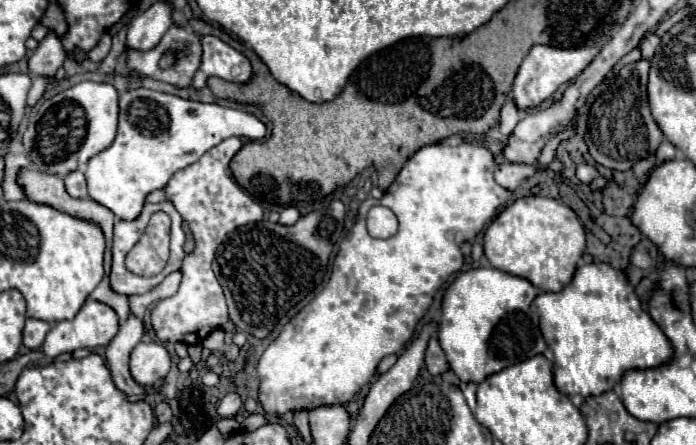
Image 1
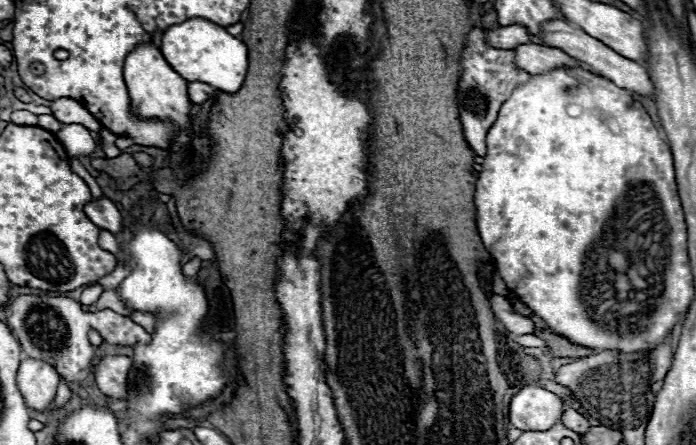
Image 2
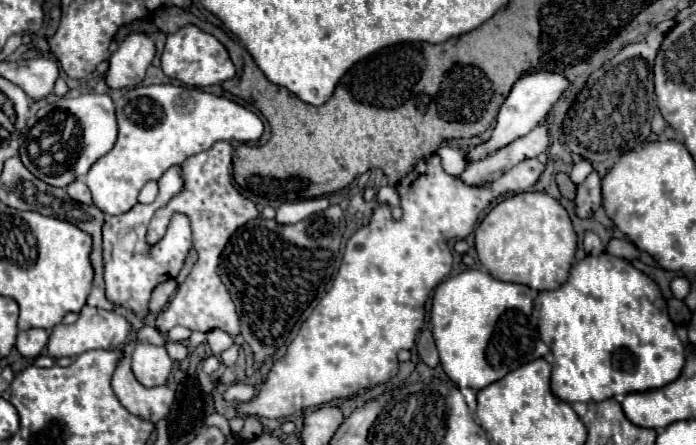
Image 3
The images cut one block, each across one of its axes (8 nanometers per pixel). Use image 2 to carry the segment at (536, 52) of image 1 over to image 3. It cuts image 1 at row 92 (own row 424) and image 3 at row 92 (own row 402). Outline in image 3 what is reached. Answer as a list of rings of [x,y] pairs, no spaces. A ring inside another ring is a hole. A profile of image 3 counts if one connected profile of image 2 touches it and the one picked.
[[[530,68],[522,78],[518,78],[518,82],[512,86],[512,92],[508,94],[506,102],[502,104],[500,112],[498,112],[498,124],[496,130],[492,132],[492,138],[480,146],[474,146],[468,150],[468,160],[476,162],[480,158],[486,158],[488,154],[492,154],[494,150],[498,150],[500,146],[506,146],[508,142],[528,134],[528,130],[532,130],[532,126],[536,126],[536,122],[542,122],[546,118],[546,114],[550,112],[550,108],[558,102],[558,98],[562,96],[562,92],[570,86],[568,78],[560,72],[548,72],[548,70],[540,70],[540,68]]]

